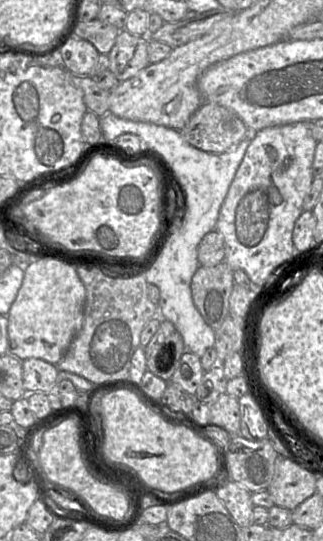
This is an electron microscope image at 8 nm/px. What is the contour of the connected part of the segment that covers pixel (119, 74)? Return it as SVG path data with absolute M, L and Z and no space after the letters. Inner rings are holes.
M123 29L119 32L115 44L107 54L109 70L118 82L135 76L149 65L147 36L137 36Z

